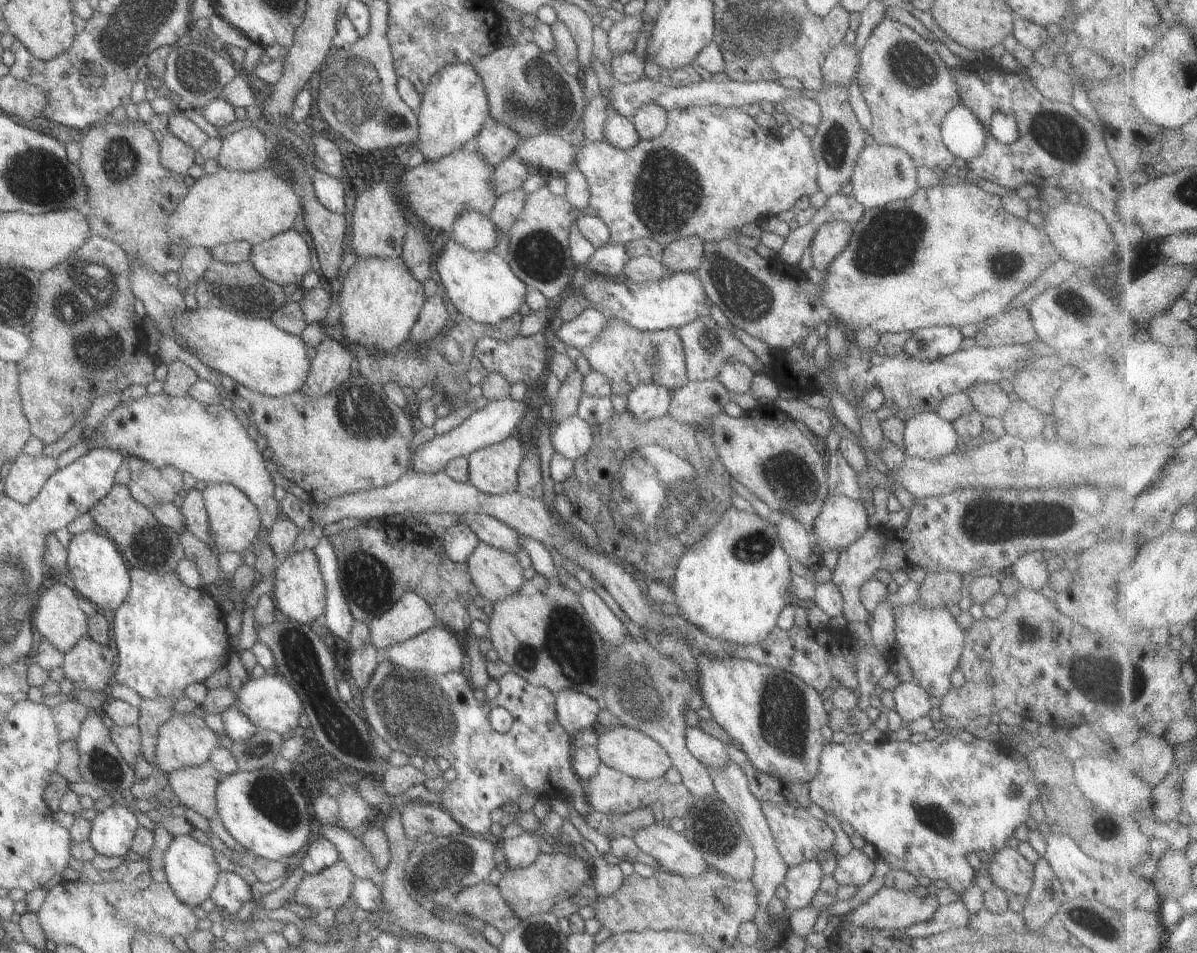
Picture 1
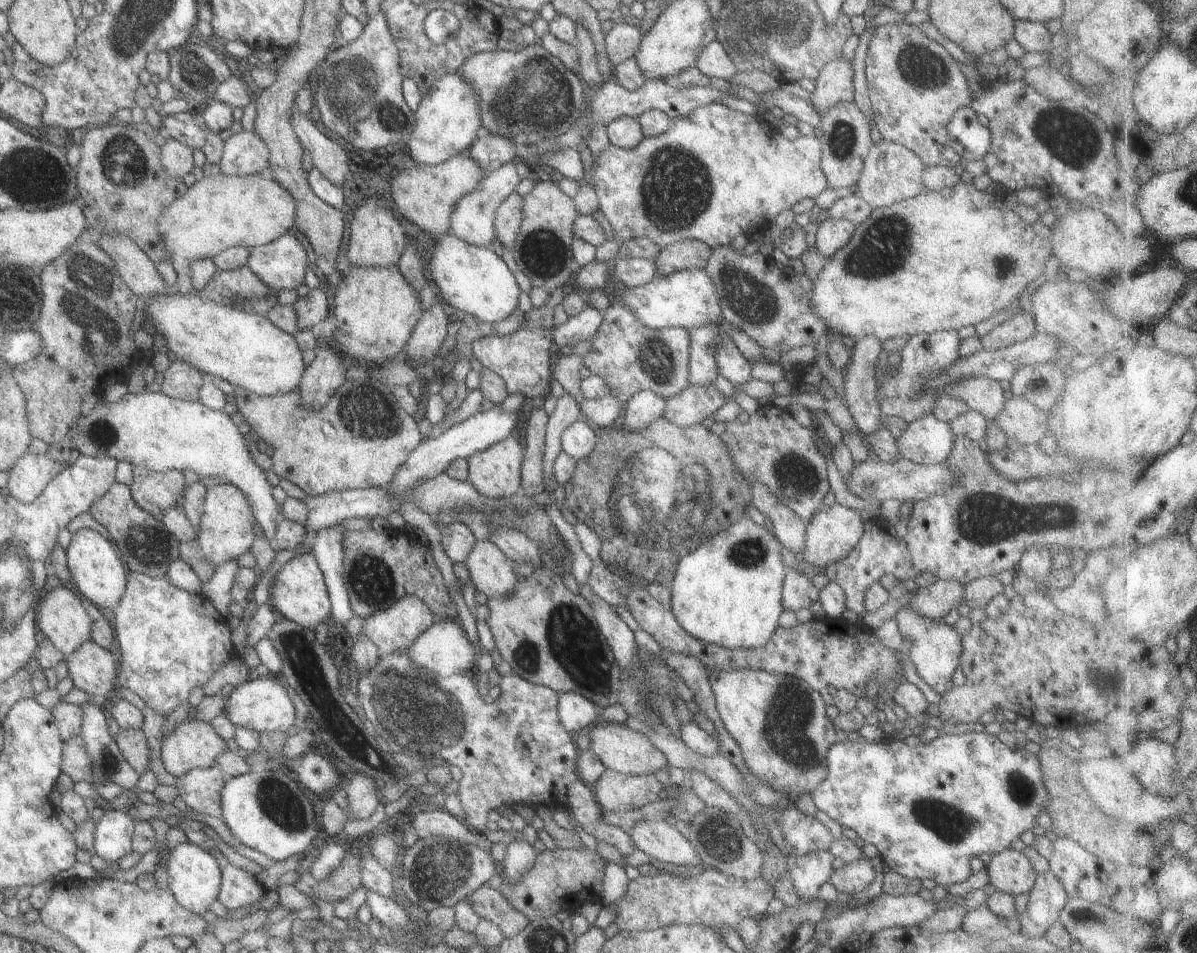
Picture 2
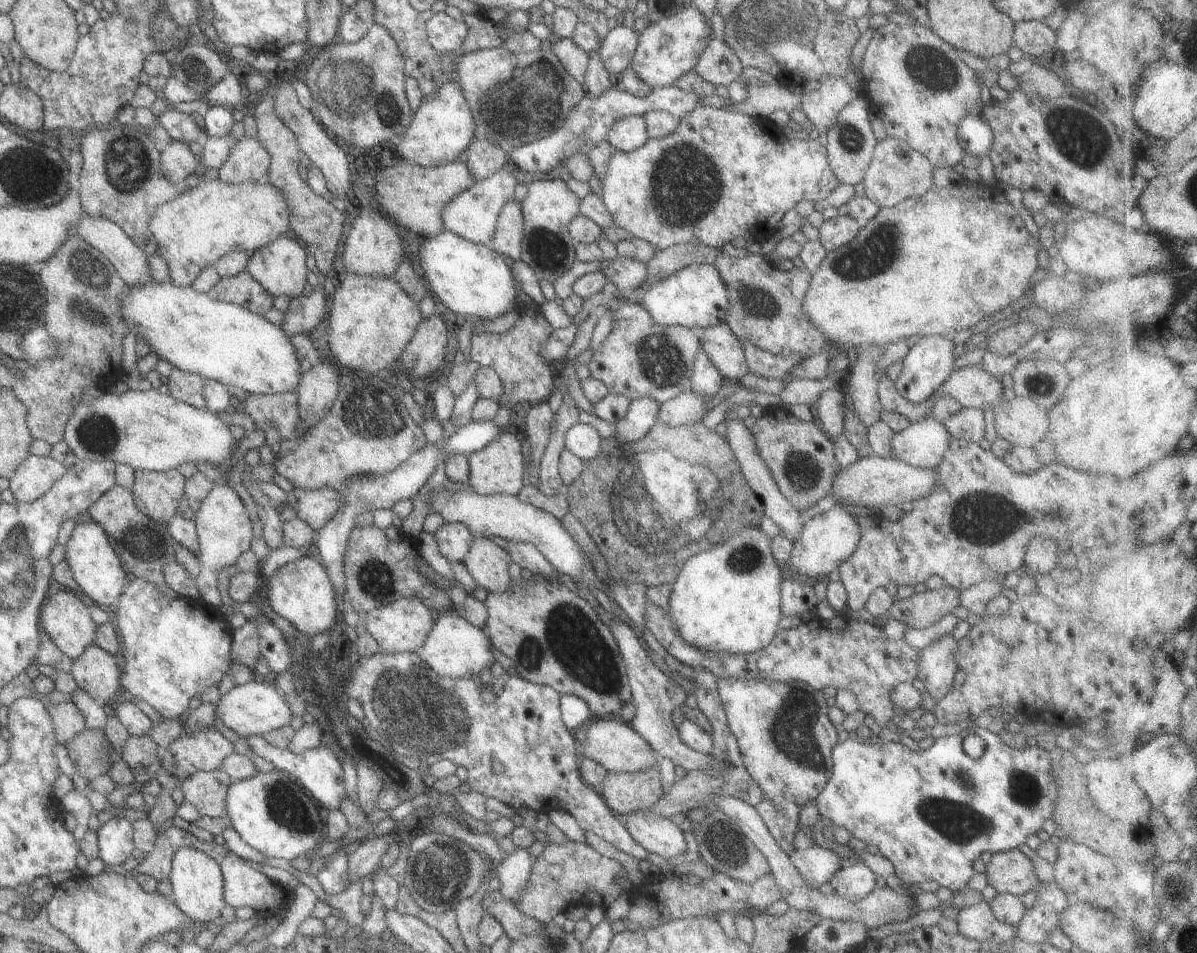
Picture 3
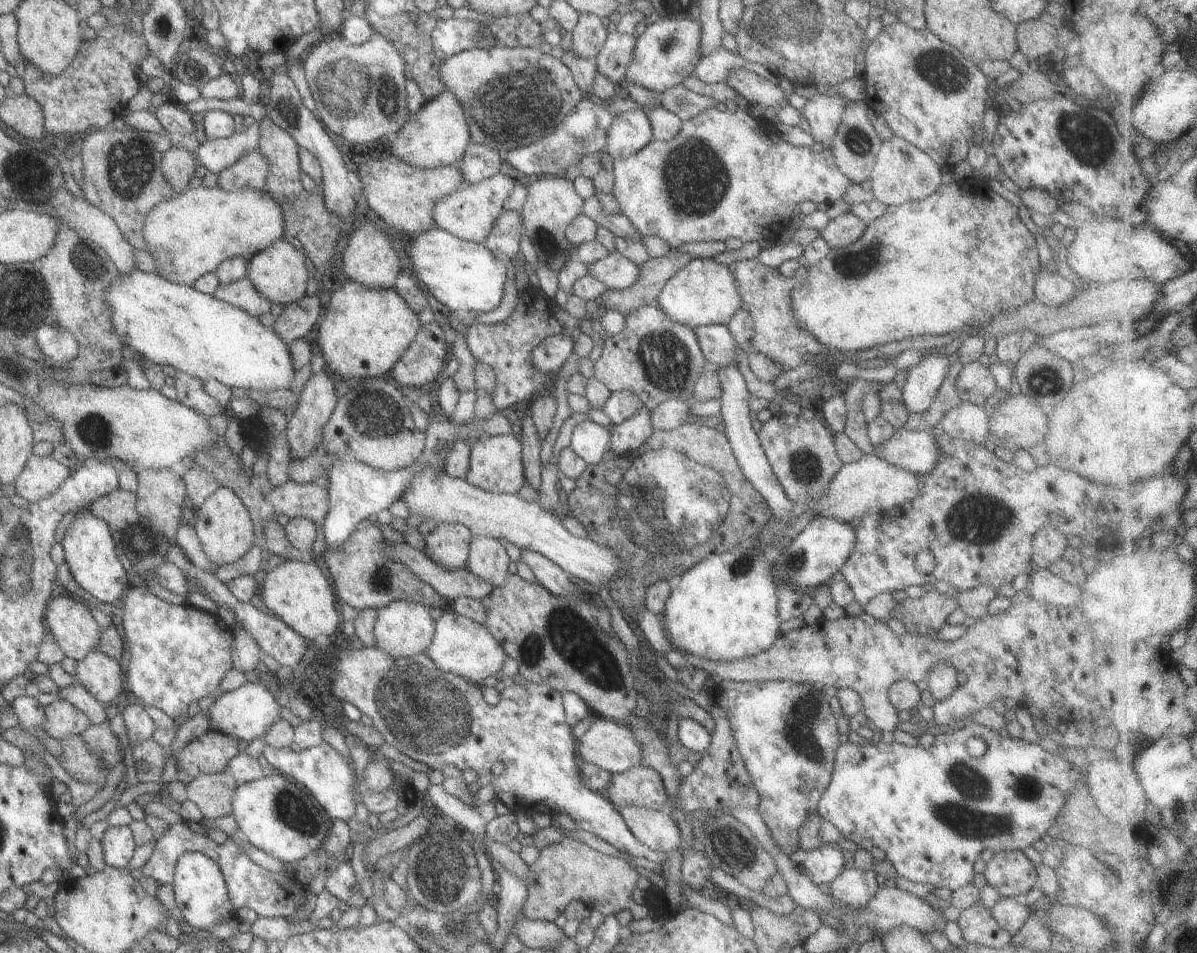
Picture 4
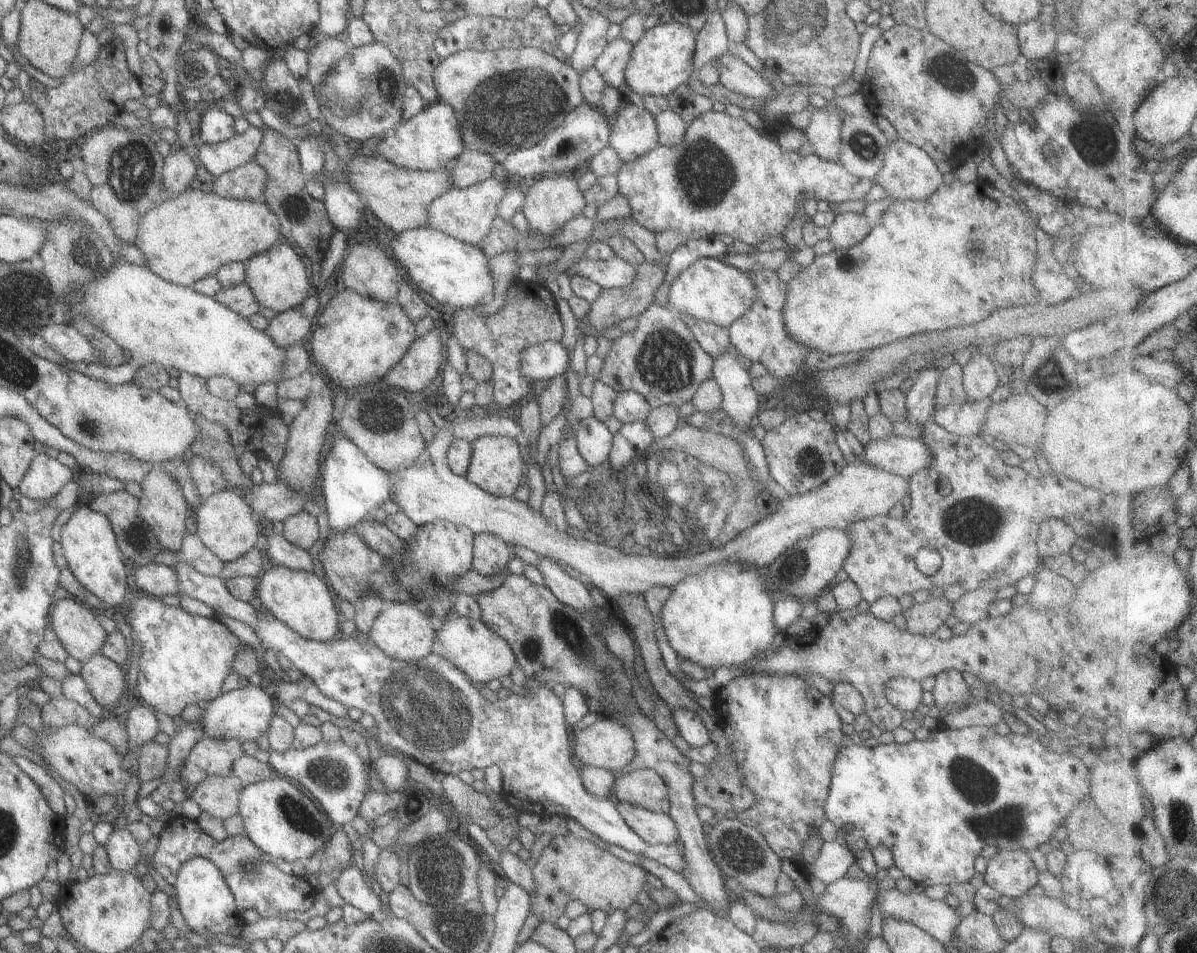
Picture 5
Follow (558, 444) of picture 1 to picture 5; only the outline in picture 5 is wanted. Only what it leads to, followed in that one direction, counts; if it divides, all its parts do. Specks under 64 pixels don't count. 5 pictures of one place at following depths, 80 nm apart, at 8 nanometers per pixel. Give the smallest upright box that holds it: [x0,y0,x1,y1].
[573,417,613,468]

